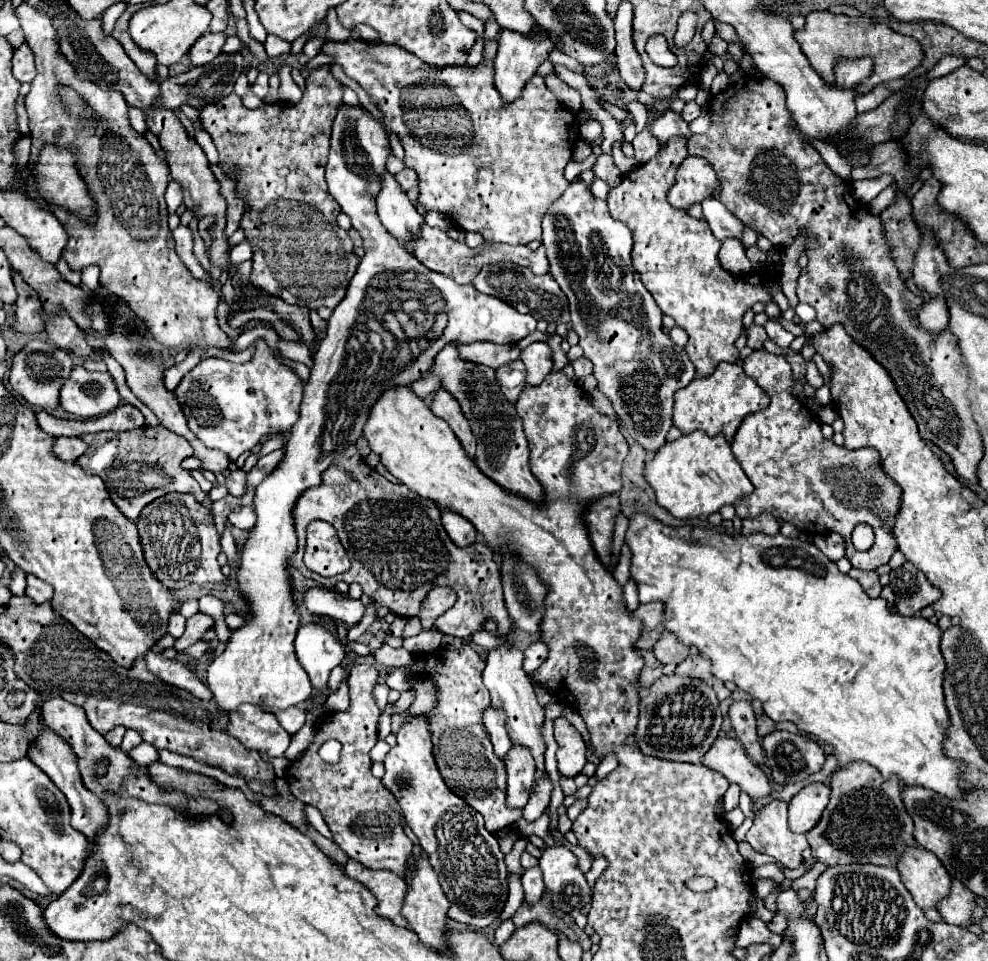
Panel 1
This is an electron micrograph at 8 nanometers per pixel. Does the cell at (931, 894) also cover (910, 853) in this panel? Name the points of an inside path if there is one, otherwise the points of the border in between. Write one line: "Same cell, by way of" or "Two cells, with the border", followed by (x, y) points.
Same cell, by way of (912, 864)

